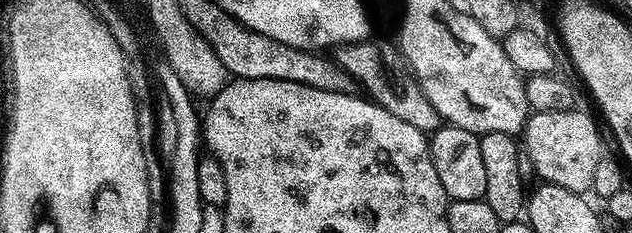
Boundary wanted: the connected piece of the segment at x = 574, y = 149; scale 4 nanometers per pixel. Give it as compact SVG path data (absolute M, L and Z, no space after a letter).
M570 106L560 110L535 112L527 119L524 125L524 152L530 155L530 164L538 171L539 181L579 194L591 191L596 165L604 155L602 136L598 133L599 121L595 120L588 113L577 112Z

